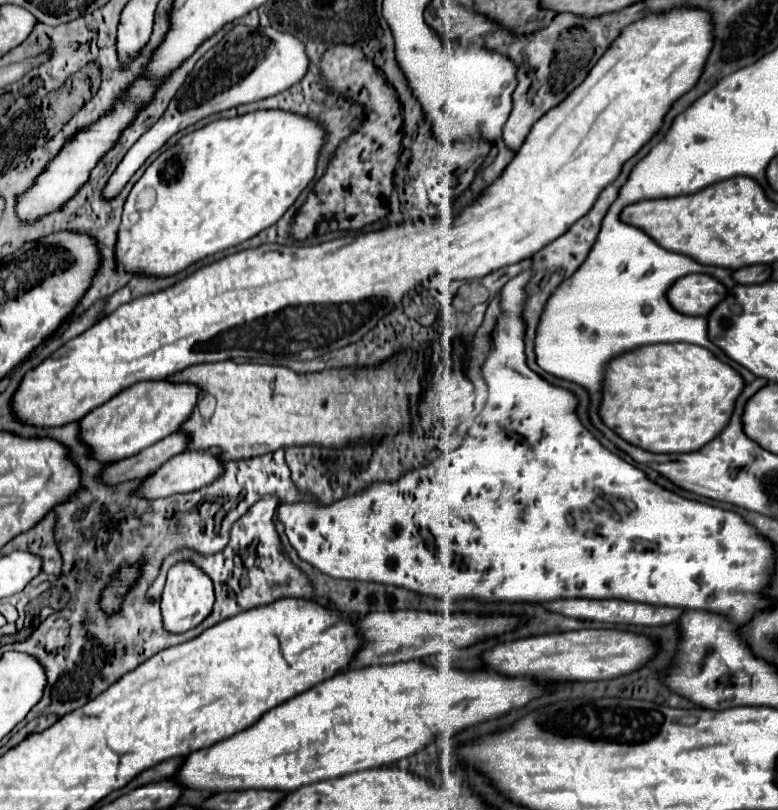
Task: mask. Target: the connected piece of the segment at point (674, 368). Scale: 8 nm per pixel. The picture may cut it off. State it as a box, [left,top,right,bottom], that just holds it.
[598,342,742,454]

